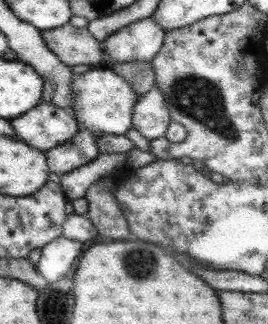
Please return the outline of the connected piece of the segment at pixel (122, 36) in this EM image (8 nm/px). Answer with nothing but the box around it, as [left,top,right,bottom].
[100,18,164,64]

